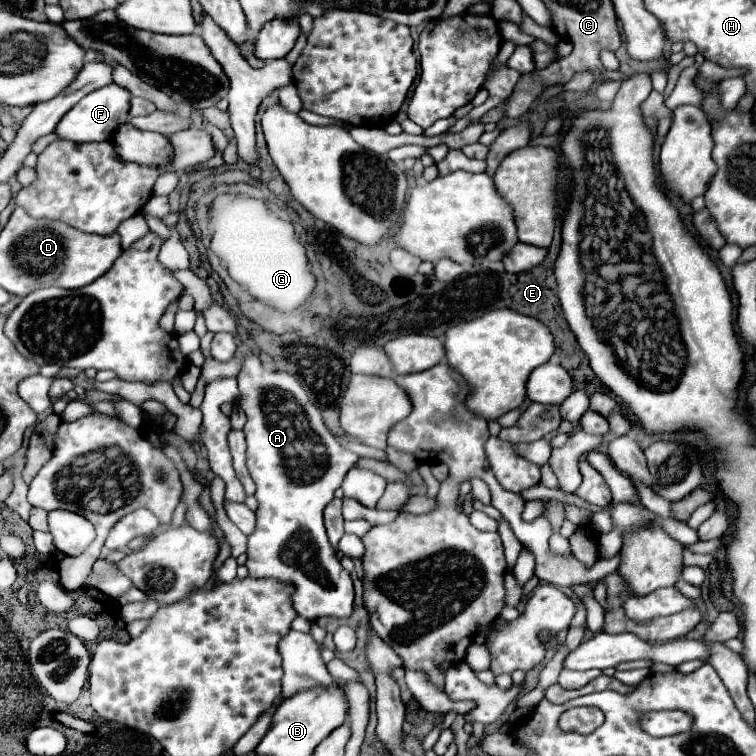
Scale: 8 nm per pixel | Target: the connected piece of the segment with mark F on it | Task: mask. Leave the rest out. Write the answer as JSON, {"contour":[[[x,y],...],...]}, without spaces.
{"contour":[[[109,84],[105,88],[99,88],[95,92],[91,92],[89,96],[85,96],[79,104],[75,104],[59,122],[55,134],[63,140],[73,140],[73,142],[101,142],[101,140],[109,140],[113,136],[113,132],[127,122],[127,114],[129,114],[129,100],[131,94],[117,86],[117,84]]]}

